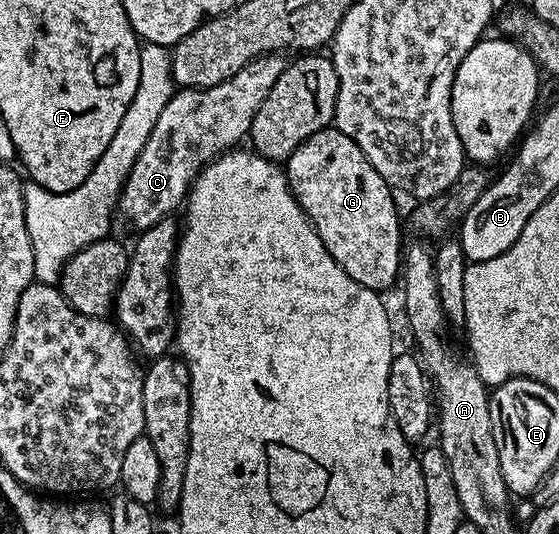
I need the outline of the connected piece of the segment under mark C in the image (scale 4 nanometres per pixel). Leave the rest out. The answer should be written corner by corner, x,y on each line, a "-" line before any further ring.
281,53
266,54
220,84
203,90
179,89
164,104
156,128
152,128
140,156
136,156
118,195
117,213
123,214
135,226
135,231
147,230
162,218
171,217
173,210
185,203
200,171
221,154
235,149
241,143
238,141
249,135
252,120
256,120
260,104
264,104
264,96
272,92
272,84
280,80
288,65
287,59
282,58
285,57

